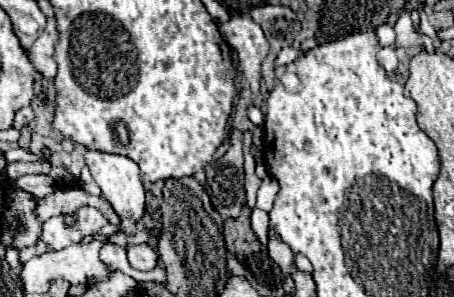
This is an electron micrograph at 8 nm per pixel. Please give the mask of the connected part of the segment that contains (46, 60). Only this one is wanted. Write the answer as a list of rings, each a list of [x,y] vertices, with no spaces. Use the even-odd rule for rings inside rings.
[[[48,18],[44,32],[38,36],[38,40],[32,44],[30,62],[44,78],[56,76],[56,62],[54,62],[54,46],[58,42],[58,28],[56,20]]]

